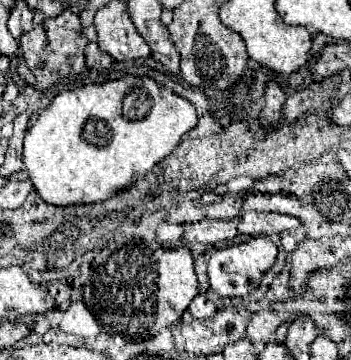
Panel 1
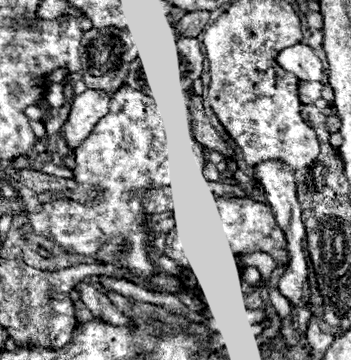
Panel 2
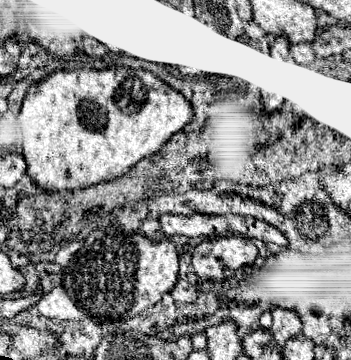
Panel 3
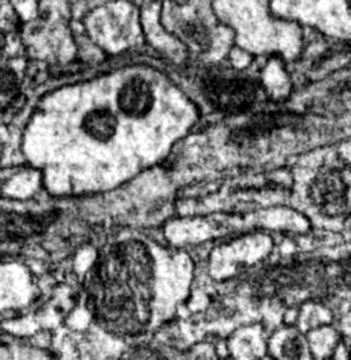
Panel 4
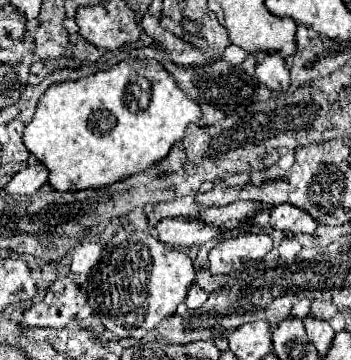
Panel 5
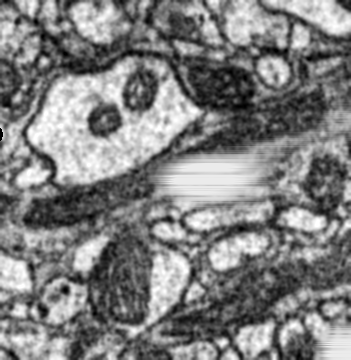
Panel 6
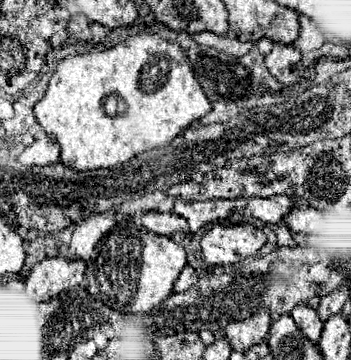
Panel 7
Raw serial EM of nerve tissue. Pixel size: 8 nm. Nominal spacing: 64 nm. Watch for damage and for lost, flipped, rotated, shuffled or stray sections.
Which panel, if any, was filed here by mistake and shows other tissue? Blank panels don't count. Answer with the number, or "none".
2

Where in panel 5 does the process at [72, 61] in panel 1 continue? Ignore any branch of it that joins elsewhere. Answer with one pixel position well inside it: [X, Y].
[51, 39]

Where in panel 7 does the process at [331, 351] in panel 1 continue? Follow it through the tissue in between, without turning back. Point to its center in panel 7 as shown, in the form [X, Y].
[306, 318]

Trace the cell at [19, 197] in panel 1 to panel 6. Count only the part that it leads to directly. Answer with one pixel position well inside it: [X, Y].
[39, 172]

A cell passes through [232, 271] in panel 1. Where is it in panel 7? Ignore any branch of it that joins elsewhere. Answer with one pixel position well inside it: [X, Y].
[226, 242]

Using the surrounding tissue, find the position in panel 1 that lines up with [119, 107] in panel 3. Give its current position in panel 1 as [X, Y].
[125, 114]

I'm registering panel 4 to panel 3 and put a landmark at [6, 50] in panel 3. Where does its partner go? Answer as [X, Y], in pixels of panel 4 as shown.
[5, 78]

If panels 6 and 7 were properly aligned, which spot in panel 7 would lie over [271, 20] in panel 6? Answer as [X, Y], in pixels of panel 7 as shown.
[285, 19]

